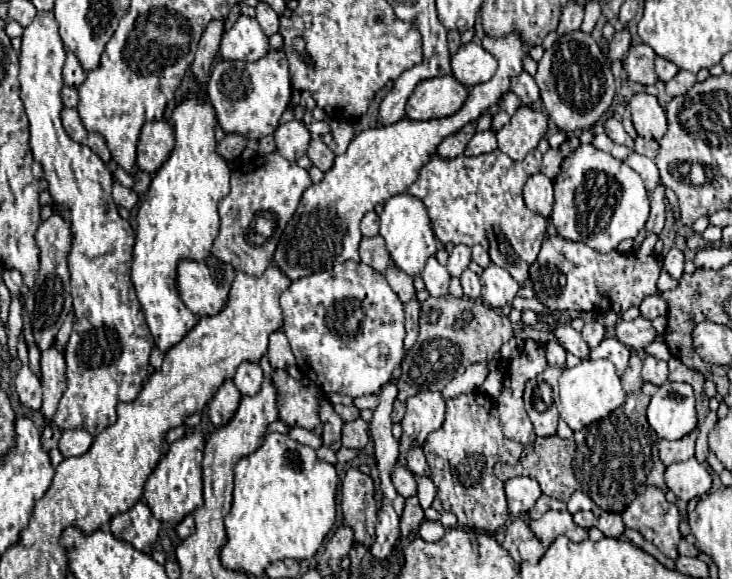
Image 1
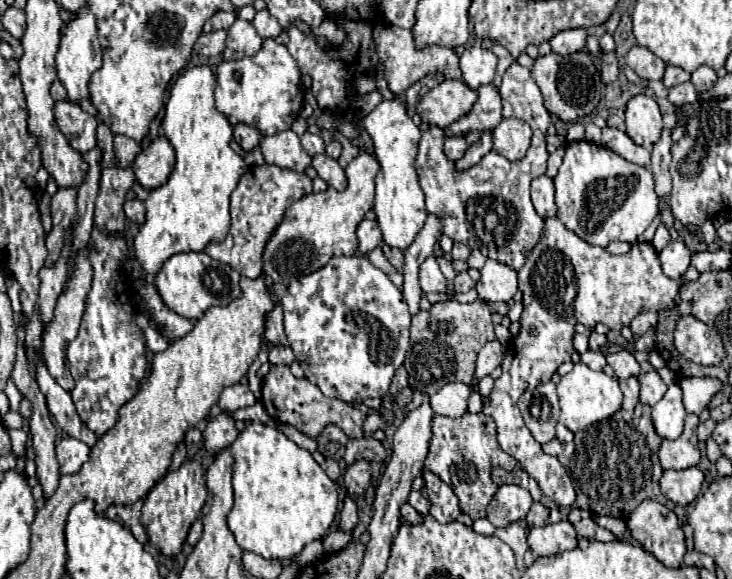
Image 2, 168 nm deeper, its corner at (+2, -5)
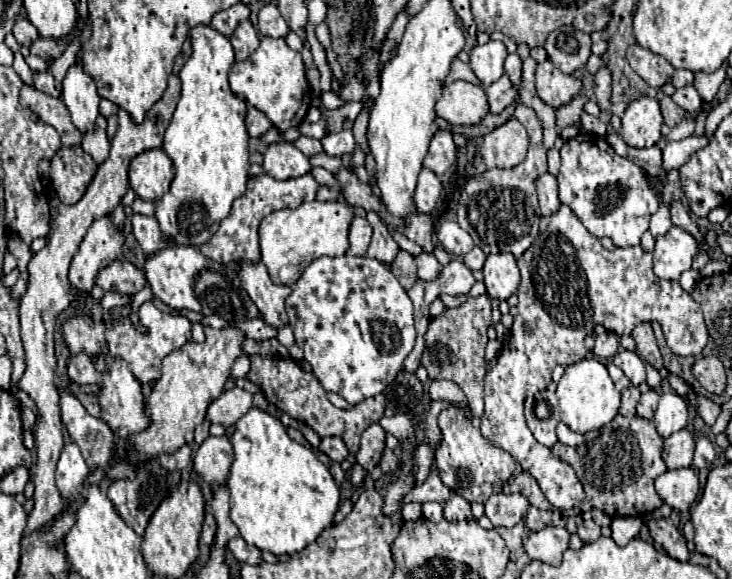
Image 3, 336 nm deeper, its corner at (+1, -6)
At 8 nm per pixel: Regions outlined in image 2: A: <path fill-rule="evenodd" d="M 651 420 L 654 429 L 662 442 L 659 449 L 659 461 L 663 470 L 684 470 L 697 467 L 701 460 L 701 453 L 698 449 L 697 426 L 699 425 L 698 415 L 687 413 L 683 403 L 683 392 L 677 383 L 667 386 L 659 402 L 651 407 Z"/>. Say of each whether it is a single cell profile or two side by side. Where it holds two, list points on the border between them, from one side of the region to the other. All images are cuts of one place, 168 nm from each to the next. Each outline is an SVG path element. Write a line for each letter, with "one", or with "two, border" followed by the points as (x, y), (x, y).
A: two, border (687, 413), (679, 435), (675, 439), (663, 439)

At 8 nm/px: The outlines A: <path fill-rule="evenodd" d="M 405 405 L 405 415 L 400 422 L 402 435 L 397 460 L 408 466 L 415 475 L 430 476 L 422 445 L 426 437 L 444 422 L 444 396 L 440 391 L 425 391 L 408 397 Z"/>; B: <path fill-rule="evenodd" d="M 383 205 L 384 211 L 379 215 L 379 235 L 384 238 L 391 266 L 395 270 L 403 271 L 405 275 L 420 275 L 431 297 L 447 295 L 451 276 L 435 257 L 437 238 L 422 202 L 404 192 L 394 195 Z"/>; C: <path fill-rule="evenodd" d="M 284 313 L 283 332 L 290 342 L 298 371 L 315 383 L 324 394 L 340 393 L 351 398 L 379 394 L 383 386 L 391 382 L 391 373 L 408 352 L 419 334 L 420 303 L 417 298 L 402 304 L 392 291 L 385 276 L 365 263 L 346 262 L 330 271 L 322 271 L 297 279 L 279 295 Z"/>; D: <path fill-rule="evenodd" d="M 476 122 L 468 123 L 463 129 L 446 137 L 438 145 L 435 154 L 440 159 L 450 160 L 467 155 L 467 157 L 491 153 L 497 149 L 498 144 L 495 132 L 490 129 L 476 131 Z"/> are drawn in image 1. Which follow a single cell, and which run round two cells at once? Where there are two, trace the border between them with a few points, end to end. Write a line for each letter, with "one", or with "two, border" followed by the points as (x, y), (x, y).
A: two, border (421, 445), (415, 443), (406, 452), (405, 464)
B: two, border (434, 256), (432, 255), (427, 260), (421, 270), (421, 274)
C: two, border (404, 304), (403, 326), (405, 335), (402, 341), (402, 354), (404, 356)
D: two, border (476, 131), (465, 145), (464, 154)

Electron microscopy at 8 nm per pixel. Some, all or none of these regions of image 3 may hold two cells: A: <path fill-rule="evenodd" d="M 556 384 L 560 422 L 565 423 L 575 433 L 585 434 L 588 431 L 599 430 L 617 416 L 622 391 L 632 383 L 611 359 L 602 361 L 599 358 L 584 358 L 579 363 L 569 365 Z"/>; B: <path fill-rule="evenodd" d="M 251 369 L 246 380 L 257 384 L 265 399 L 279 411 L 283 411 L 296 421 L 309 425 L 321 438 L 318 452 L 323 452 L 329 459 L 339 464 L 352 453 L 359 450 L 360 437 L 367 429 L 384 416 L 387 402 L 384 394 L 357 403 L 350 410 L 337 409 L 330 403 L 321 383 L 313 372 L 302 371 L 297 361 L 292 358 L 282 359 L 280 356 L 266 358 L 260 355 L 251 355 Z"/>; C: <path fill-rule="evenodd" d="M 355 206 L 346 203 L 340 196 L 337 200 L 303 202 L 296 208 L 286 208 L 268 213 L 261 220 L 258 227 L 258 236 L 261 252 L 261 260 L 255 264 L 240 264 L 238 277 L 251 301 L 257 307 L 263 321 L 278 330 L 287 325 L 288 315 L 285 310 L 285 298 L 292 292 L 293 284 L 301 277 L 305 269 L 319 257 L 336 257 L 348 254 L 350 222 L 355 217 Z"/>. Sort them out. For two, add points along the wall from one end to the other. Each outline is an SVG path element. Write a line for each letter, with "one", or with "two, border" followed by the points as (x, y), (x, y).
A: two, border (603, 361), (613, 384), (621, 392)
B: two, border (321, 438), (337, 435), (349, 453)
C: two, border (260, 262), (267, 269), (270, 278), (277, 284), (291, 286)

